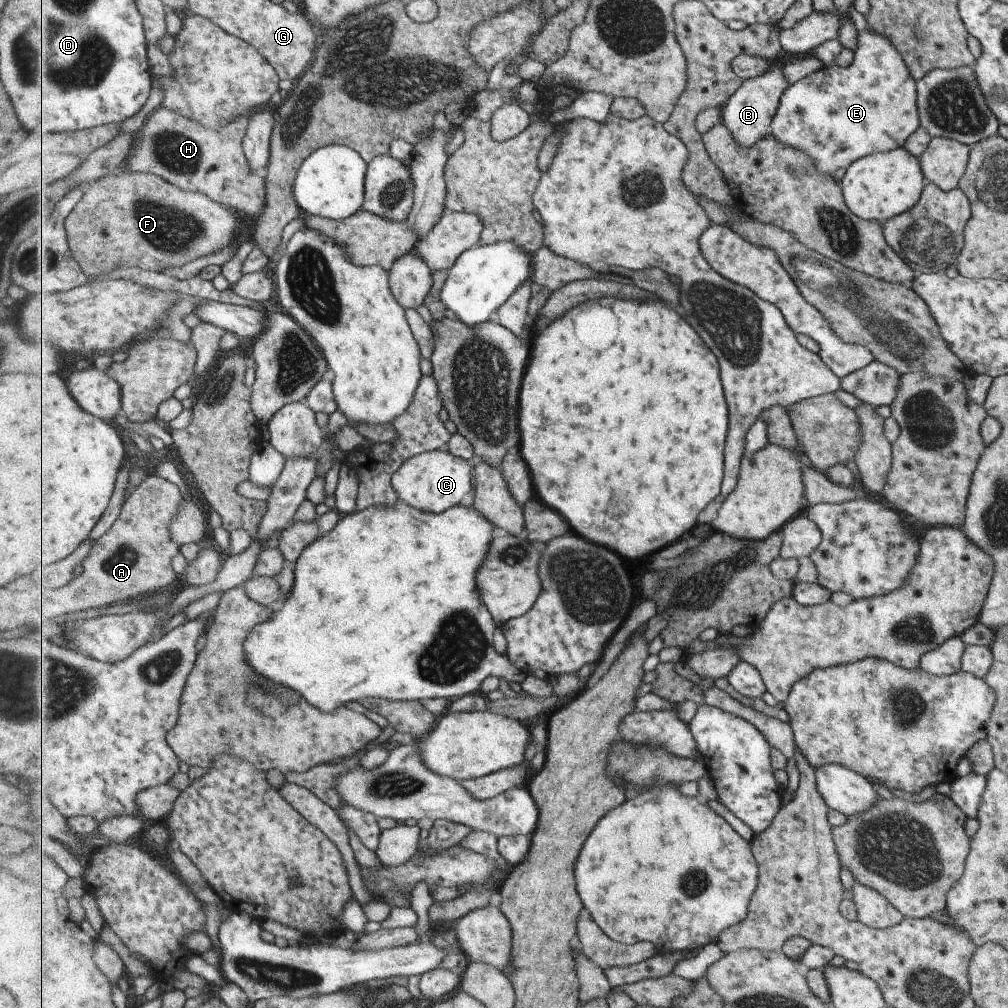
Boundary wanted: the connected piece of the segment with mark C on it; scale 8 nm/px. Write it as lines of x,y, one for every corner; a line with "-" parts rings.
445,448
411,457
394,474
392,483
401,501
419,510
441,514
457,505
468,503
474,492
474,462
453,456

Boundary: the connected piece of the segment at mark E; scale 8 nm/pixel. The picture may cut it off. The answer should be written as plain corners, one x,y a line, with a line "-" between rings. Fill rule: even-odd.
871,30
856,35
855,48
849,66
823,66
816,72
787,87
774,116
772,135
784,145
808,154
815,168
824,175
839,167
847,168
854,160
874,152
887,152
903,146
905,139
920,125
916,105
916,82
909,74
900,54
891,41

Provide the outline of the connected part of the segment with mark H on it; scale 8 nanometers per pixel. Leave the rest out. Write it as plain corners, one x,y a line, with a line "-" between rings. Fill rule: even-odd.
167,107
158,108
148,116
138,131
136,140
139,141
136,142
127,160
127,169
162,176
171,184
186,191
206,194
232,210
241,210
241,212
244,210
250,217
258,217
266,205
266,177
250,169
250,162
244,151
243,141
249,121
249,116
243,115
236,121
227,123
223,128
212,129
199,121
183,116
176,110

